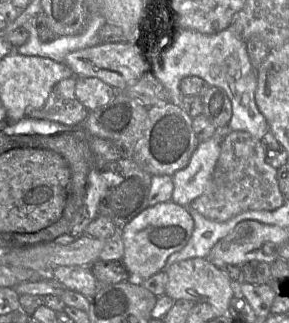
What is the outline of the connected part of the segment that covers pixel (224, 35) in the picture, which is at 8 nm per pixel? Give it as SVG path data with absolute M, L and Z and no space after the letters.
M150 23L147 31L147 54L151 60L150 72L166 87L169 92L170 102L180 104L183 94L180 82L188 76L198 76L210 86L222 88L232 102L232 118L229 126L232 131L247 131L254 138L261 140L270 130L268 122L260 112L255 93L257 89L257 70L250 62L246 41L234 34L233 31L224 29L215 34L203 34L189 29L180 29L172 45L162 50L167 43L167 36L160 33L150 33Z

